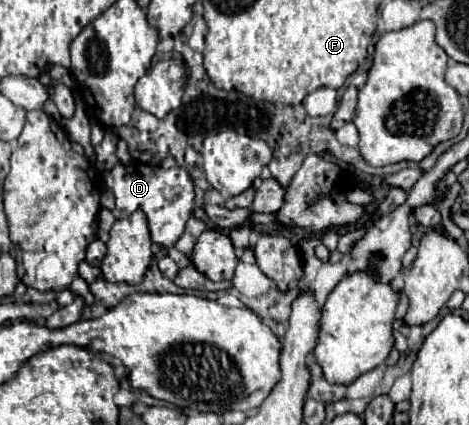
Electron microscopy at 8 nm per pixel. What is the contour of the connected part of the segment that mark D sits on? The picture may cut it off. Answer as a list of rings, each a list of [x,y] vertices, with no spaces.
[[[117,163],[105,173],[105,183],[107,189],[113,191],[115,195],[115,209],[113,215],[115,219],[125,219],[133,211],[141,209],[149,221],[149,231],[151,231],[151,241],[161,245],[161,247],[173,247],[177,239],[181,237],[187,219],[191,217],[193,211],[193,181],[189,173],[183,167],[153,167],[147,163],[135,163],[135,165],[121,165]]]

